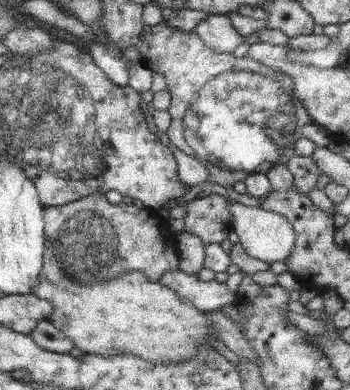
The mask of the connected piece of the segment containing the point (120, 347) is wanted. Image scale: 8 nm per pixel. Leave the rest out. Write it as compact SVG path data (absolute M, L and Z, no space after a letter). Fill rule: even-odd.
M50 238L44 242L43 257L40 282L34 294L54 306L53 314L45 320L68 336L74 347L84 354L102 357L132 354L154 364L172 364L193 360L199 347L214 349L217 329L205 313L180 299L174 290L159 282L150 282L144 273L122 272L102 284L82 286L60 268Z

